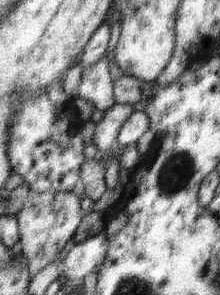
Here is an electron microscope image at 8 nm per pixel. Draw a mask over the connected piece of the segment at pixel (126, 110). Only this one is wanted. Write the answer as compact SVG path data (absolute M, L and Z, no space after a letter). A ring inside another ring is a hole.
M115 103L112 107L106 109L93 134L93 144L98 149L94 156L96 160L100 160L104 151L116 144L120 127L134 111L133 104Z

